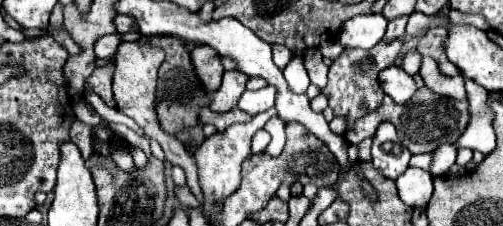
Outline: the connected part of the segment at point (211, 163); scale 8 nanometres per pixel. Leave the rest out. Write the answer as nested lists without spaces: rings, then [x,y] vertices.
[[[274,108],[256,114],[250,122],[246,124],[232,124],[230,128],[226,128],[224,132],[216,132],[212,136],[208,136],[196,150],[194,150],[194,158],[198,164],[198,176],[200,176],[200,188],[206,196],[204,206],[214,206],[216,200],[226,200],[232,192],[236,192],[236,188],[240,186],[240,166],[242,162],[252,154],[250,152],[250,144],[252,144],[252,136],[264,128],[264,124],[274,118],[278,112]]]

